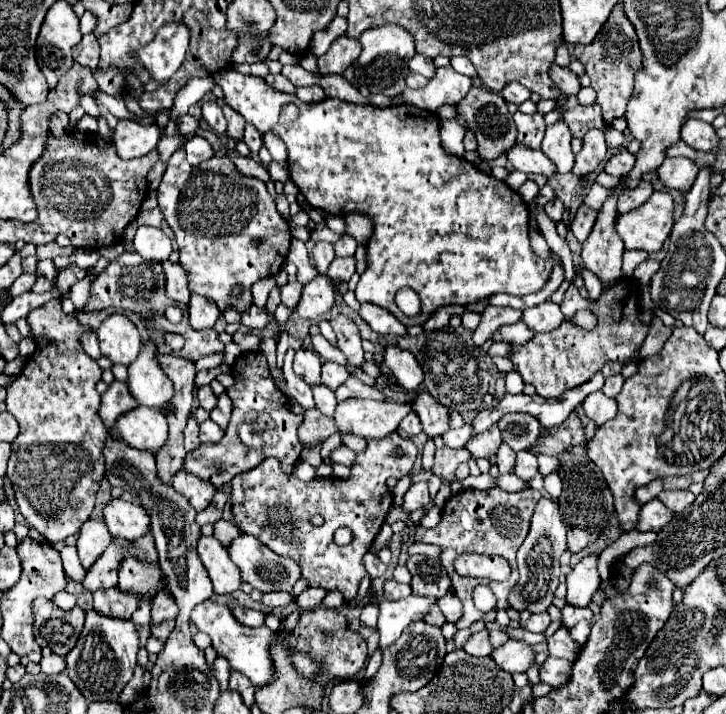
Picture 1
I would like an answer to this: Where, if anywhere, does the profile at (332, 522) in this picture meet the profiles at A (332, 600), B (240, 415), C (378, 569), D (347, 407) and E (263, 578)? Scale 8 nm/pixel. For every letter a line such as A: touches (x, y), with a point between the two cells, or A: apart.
A: touches (339, 591)
B: touches (258, 466)
C: touches (363, 562)
D: touches (382, 438)
E: touches (274, 551)

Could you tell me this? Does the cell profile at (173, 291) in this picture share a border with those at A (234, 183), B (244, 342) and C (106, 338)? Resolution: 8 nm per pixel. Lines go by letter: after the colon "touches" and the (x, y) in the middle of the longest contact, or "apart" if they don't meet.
A: touches (187, 275)
B: apart
C: apart

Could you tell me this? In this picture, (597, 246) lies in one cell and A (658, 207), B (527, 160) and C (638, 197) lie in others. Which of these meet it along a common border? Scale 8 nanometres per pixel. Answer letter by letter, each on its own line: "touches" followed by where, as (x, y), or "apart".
A: touches (618, 233)
B: apart
C: touches (616, 205)

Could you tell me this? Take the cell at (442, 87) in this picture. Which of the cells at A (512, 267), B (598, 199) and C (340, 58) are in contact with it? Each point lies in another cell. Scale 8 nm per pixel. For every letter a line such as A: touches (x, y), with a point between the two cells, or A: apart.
A: touches (420, 107)
B: apart
C: apart

